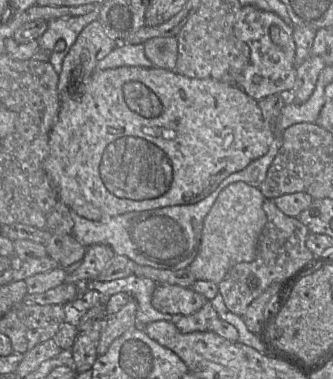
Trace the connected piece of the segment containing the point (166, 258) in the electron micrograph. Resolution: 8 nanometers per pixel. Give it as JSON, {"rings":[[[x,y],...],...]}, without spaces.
{"rings":[[[277,136],[268,152],[251,162],[245,169],[229,175],[209,196],[195,204],[169,206],[148,211],[128,212],[100,221],[83,218],[71,211],[74,221],[72,235],[85,248],[103,244],[112,248],[115,255],[123,255],[138,265],[157,269],[180,270],[187,268],[195,259],[200,246],[204,218],[218,199],[220,193],[230,184],[245,182],[260,187],[268,169],[282,146],[282,137]]]}

